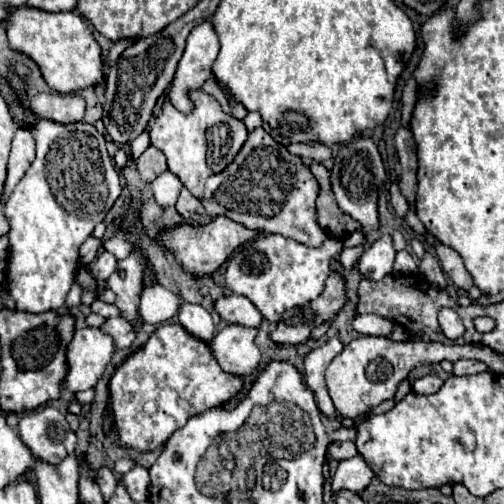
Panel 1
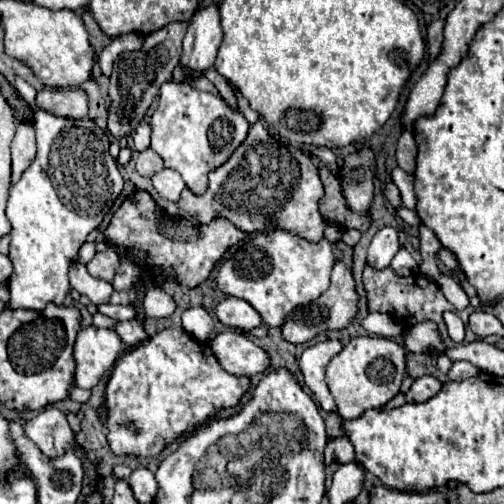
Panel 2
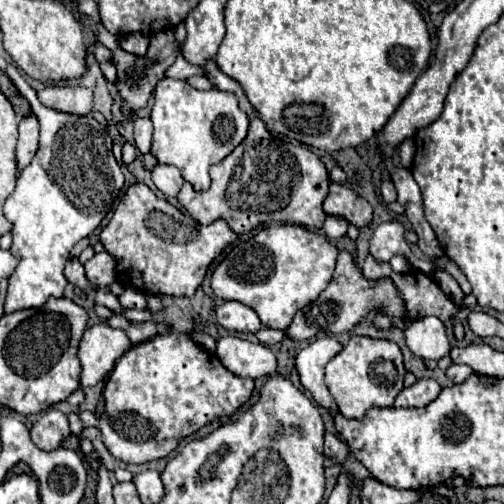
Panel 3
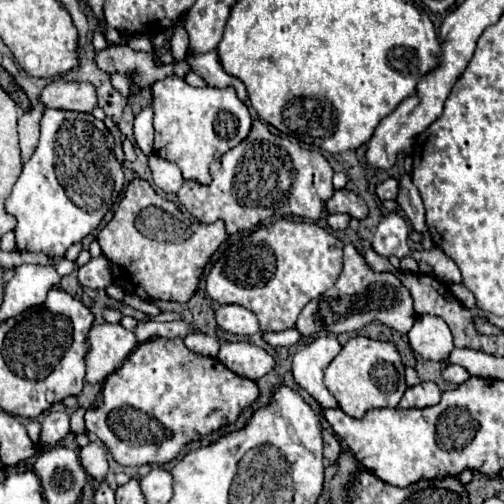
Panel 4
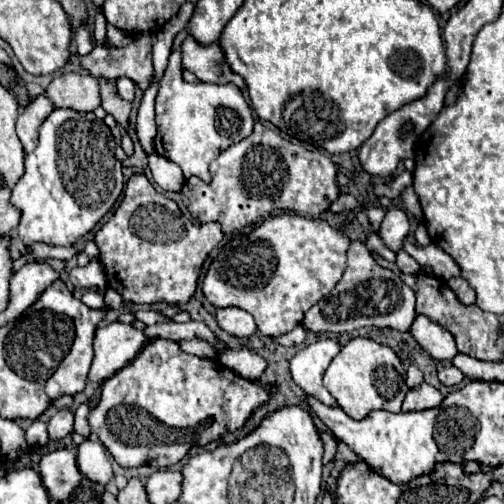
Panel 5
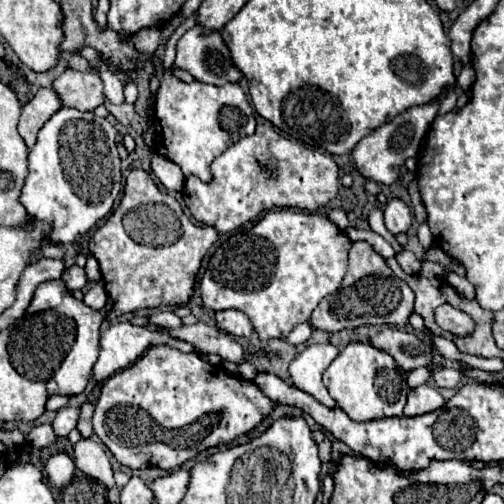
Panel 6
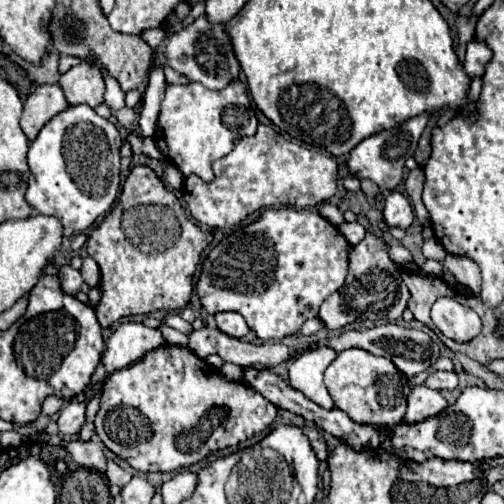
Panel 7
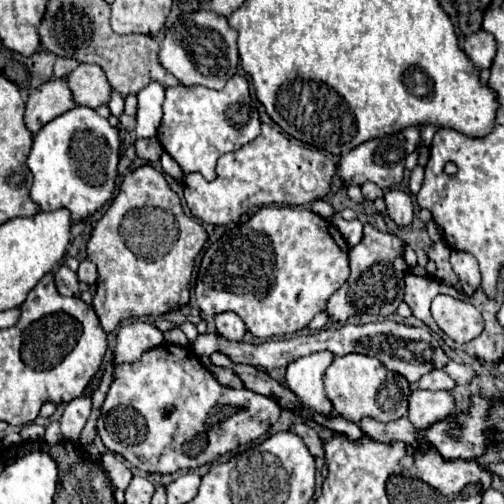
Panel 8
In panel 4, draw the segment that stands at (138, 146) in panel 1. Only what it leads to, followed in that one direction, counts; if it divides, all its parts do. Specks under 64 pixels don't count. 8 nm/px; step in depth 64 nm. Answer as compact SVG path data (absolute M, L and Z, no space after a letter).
M146 106L140 114L136 114L134 120L134 136L136 142L140 146L140 150L150 156L152 150L152 142L154 142L154 126L152 126L152 106Z

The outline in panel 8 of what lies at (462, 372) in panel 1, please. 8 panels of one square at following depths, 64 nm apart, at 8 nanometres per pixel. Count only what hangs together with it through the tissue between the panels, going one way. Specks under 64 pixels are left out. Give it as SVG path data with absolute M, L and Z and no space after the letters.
M432 370L420 378L420 390L454 390L456 382L444 370Z

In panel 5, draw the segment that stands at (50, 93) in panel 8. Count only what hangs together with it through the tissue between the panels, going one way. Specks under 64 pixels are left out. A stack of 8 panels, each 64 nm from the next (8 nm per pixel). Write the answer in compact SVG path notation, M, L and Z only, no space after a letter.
M42 92L20 114L18 124L16 124L16 132L18 132L18 138L24 144L26 154L30 154L36 148L36 144L38 144L38 128L42 126L42 122L48 118L48 114L52 110L54 110L52 100L48 100L46 92Z

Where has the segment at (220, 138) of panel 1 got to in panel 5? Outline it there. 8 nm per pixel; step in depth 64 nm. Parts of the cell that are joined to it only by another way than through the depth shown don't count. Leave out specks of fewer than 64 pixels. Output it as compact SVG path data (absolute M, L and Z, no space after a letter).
M182 30L174 40L174 52L170 56L170 64L160 80L158 96L156 96L156 126L158 126L158 148L162 144L162 152L168 160L176 162L184 178L198 176L204 182L210 182L208 164L228 146L244 140L252 134L254 118L252 110L246 104L240 88L236 84L206 84L196 82L188 84L182 80L182 62L180 62L180 46L186 38L186 30Z

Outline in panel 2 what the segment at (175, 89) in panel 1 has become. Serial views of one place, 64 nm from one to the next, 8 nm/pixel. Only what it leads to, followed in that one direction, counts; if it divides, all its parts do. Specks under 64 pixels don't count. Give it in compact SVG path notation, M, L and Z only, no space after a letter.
M218 4L198 8L190 18L188 32L184 36L182 66L192 70L194 78L200 76L202 70L214 66L220 42L222 42L222 26Z

